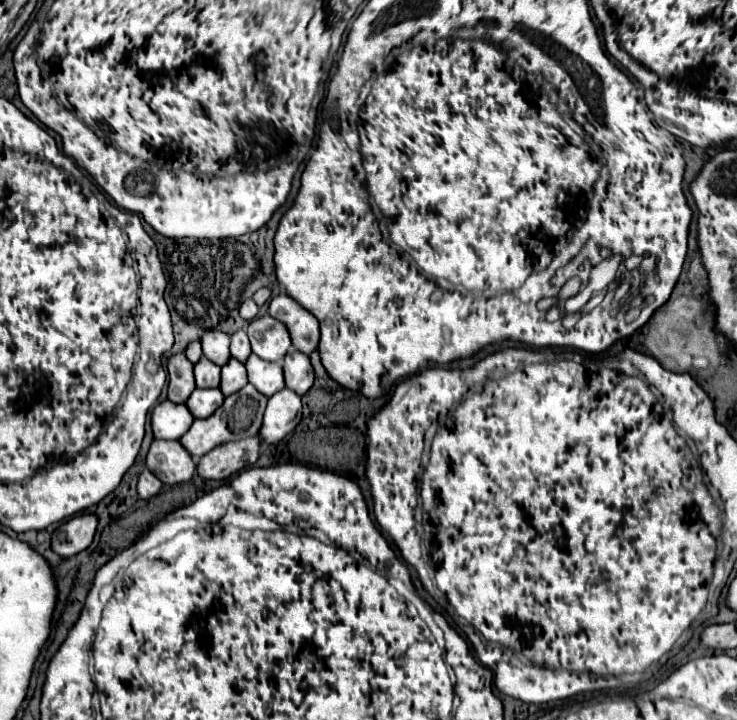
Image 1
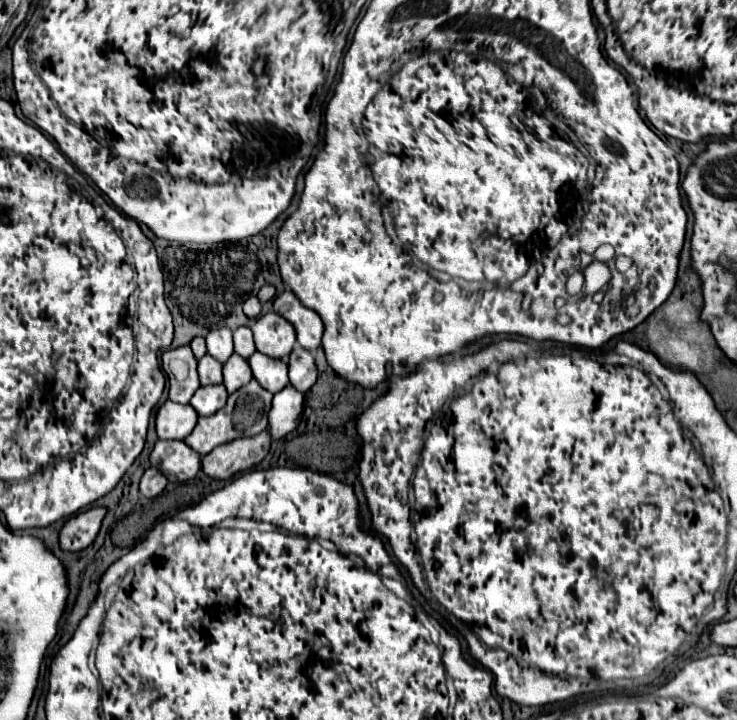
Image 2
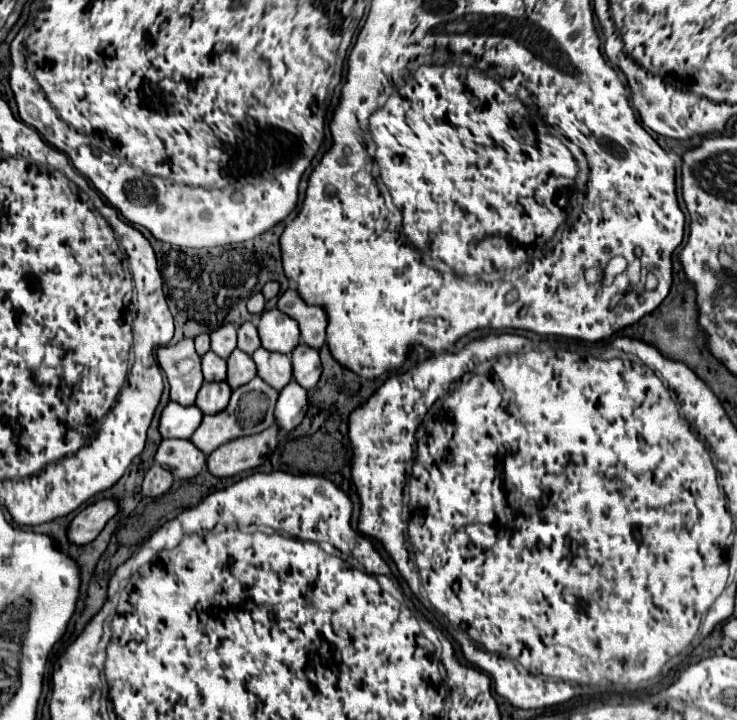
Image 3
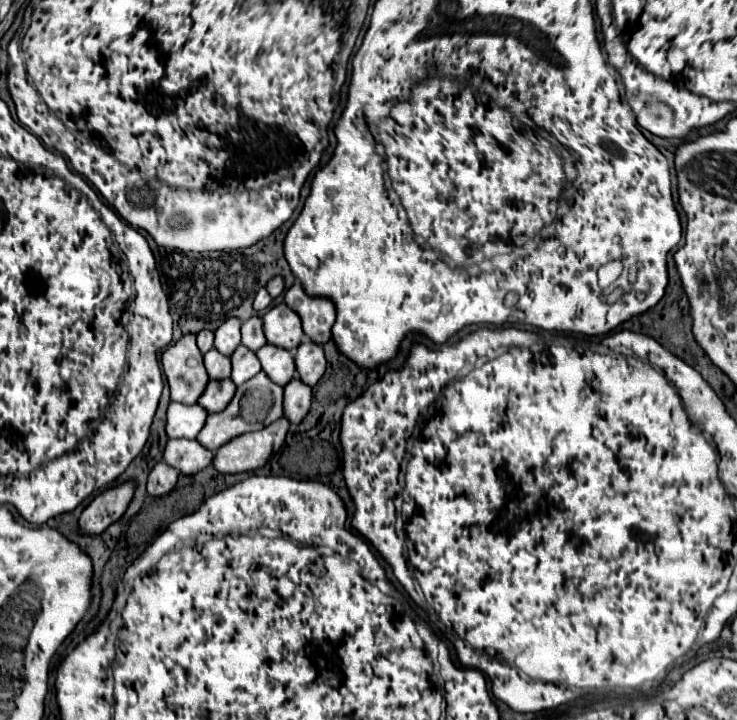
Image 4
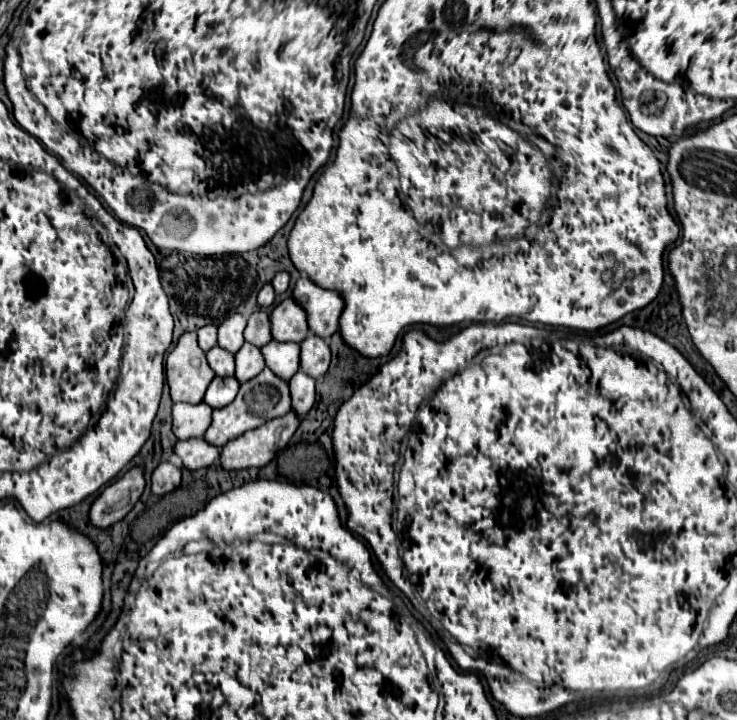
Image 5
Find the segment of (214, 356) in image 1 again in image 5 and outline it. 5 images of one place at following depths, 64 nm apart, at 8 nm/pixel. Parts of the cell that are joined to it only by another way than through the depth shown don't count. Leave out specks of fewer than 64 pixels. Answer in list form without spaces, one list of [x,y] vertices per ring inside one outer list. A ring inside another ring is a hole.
[[[232,314],[226,318],[218,328],[218,346],[222,346],[228,352],[240,350],[244,344],[244,322],[246,318],[242,314]]]

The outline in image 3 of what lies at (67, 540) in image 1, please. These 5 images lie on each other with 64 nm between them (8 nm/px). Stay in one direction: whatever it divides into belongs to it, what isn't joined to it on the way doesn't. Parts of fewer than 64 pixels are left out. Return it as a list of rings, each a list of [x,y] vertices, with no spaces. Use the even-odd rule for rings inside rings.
[[[118,498],[96,500],[94,504],[84,508],[72,520],[70,530],[68,530],[70,542],[74,542],[74,544],[88,544],[88,542],[92,542],[104,530],[108,520],[112,520],[118,512],[120,512]]]

